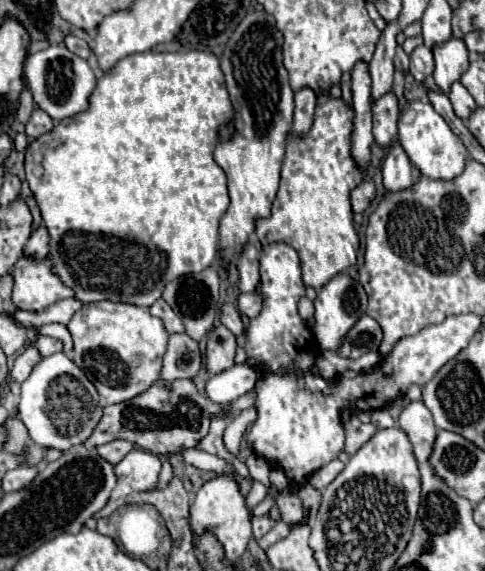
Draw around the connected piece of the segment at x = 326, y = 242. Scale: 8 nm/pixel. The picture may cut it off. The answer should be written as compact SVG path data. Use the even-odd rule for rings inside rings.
M330 94L318 96L310 132L298 136L292 130L288 136L280 190L272 204L272 214L256 220L256 234L264 246L286 242L296 248L302 264L302 280L316 290L356 264L356 252L360 248L352 224L350 192L364 180L366 172L352 158L352 118L354 110L344 98Z

